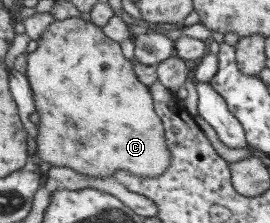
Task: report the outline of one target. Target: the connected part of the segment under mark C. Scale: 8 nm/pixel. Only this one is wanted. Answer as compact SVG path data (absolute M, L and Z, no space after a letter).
M68 18L62 21L53 20L46 30L36 41L35 50L26 53L26 75L32 96L34 99L34 112L38 116L38 124L34 125L37 130L36 140L32 140L30 154L38 155L41 163L48 163L50 167L65 166L70 170L75 170L76 174L83 175L83 178L112 178L114 172L124 171L136 177L155 177L158 176L167 166L170 158L166 148L163 129L160 119L154 113L151 94L147 86L140 83L132 71L131 61L123 58L118 43L104 36L100 27L93 26L90 22L85 22L81 18Z

